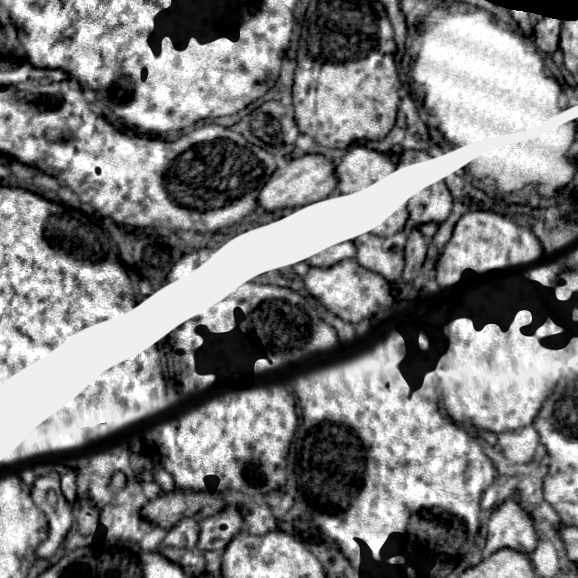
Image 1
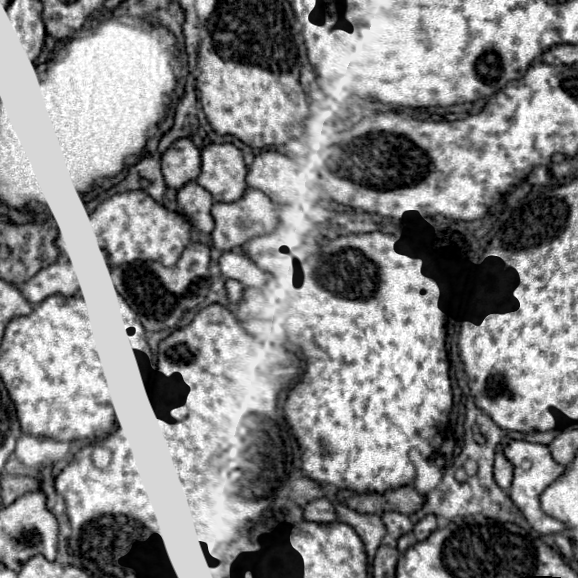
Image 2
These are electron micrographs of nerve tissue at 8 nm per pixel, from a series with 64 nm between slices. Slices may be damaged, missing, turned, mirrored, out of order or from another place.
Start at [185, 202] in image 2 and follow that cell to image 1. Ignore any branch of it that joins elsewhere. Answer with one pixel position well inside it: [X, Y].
[415, 252]

